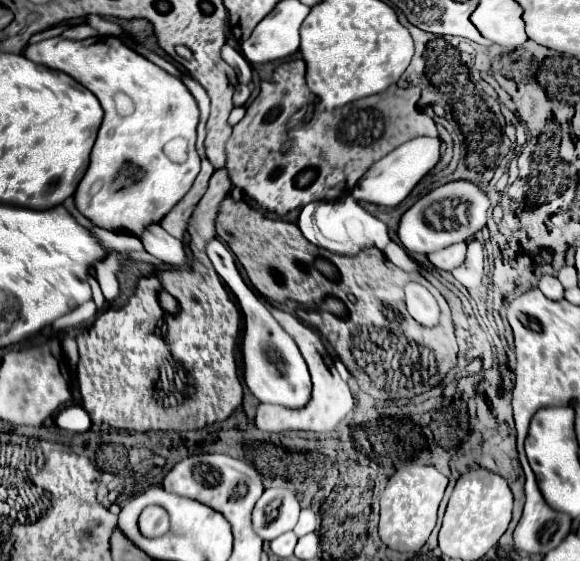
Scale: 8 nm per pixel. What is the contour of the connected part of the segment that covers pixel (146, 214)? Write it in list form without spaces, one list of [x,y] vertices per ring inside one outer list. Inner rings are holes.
[[[97,35],[81,41],[51,37],[27,45],[23,55],[39,65],[79,79],[79,83],[99,99],[105,111],[91,151],[89,169],[75,191],[75,207],[79,213],[101,229],[125,231],[135,237],[141,237],[151,223],[161,223],[187,195],[201,169],[195,151],[199,107],[187,85],[129,49],[119,37]],[[117,91],[133,99],[133,115],[119,117],[115,113],[113,95]],[[173,139],[187,141],[185,161],[171,161],[165,155],[163,149]]]

